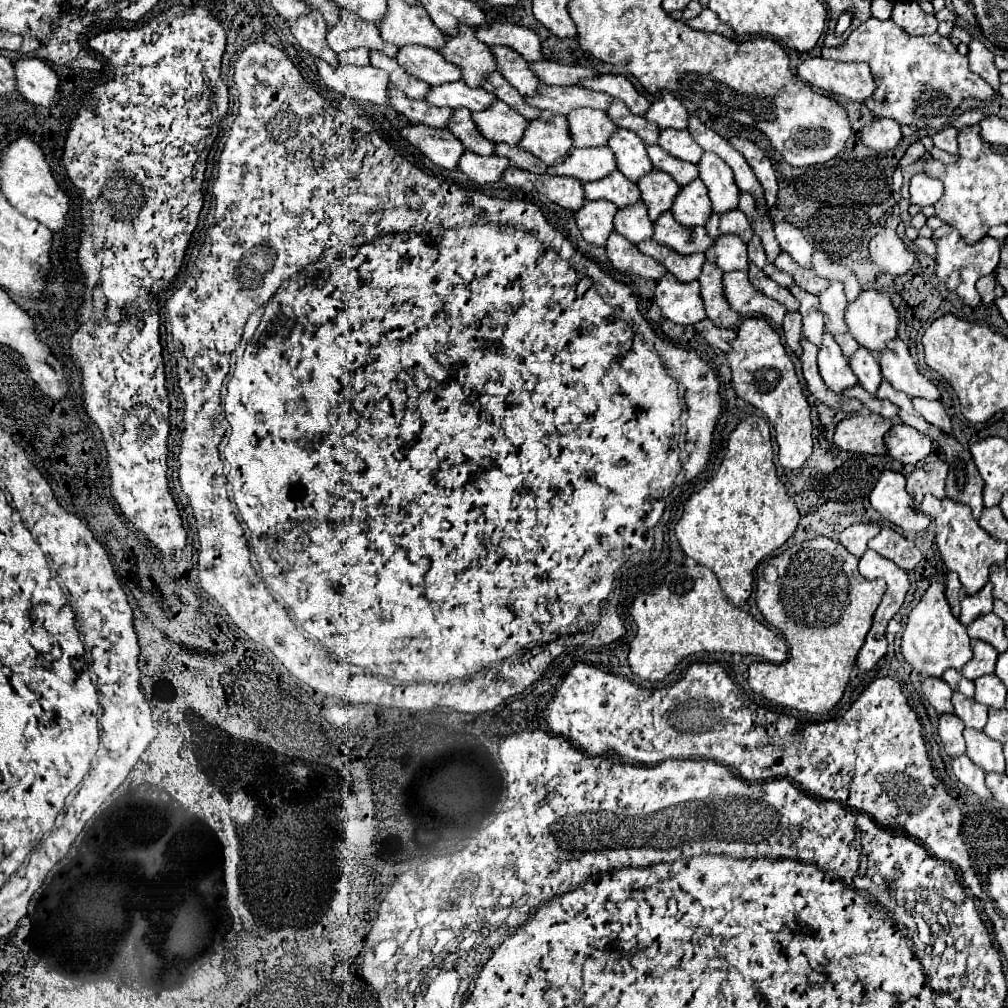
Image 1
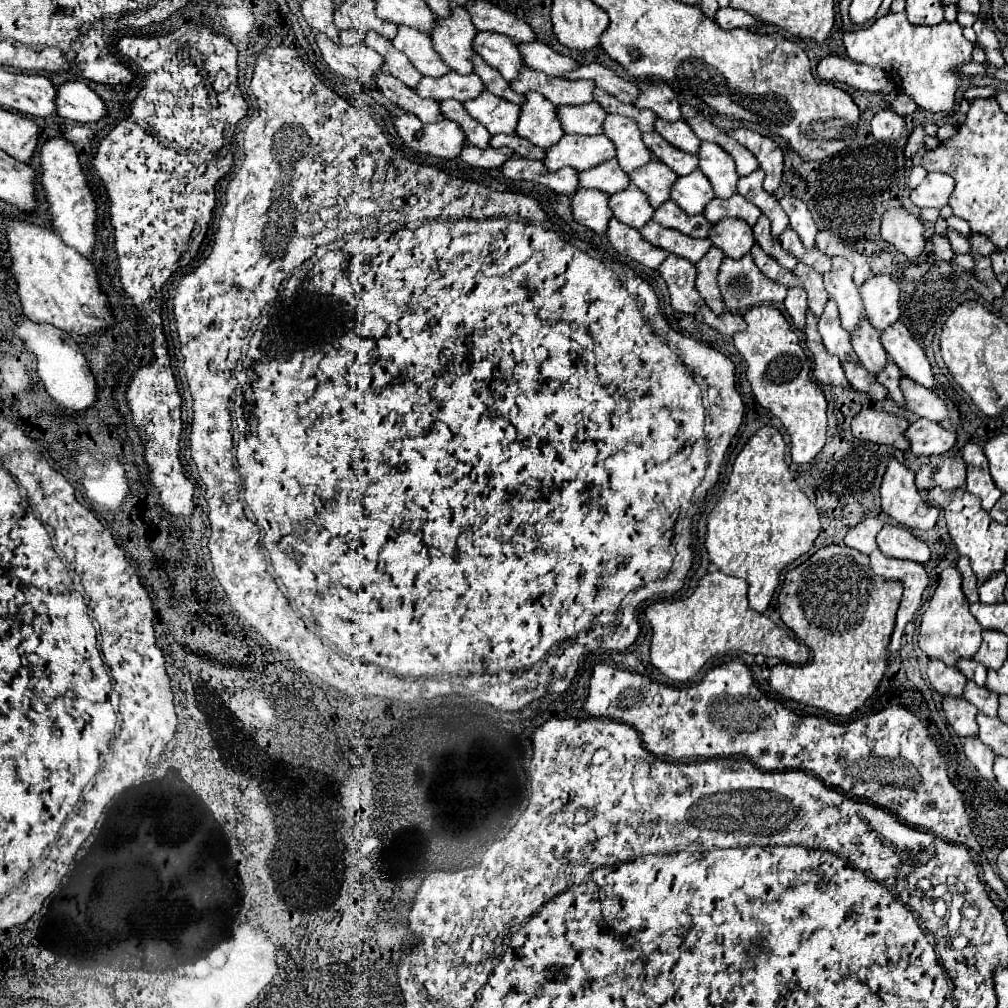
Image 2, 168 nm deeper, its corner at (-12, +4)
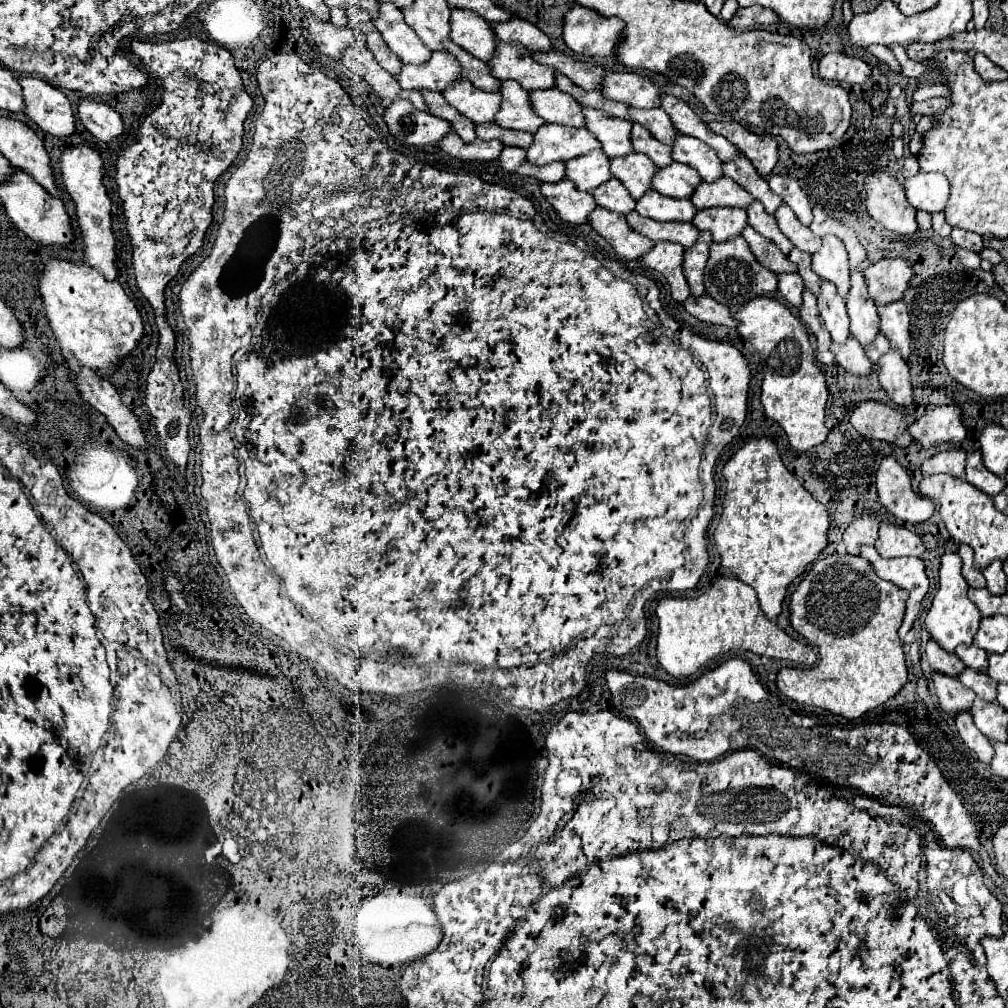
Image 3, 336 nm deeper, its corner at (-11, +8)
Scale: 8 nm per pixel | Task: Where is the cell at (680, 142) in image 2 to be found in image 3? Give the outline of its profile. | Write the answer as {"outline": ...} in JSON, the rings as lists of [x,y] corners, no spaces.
{"outline":[[[658,107],[658,109],[648,109],[648,111],[640,111],[640,109],[630,109],[630,115],[636,123],[644,125],[646,129],[650,129],[650,133],[666,145],[672,145],[672,139],[676,139],[678,131],[672,127],[672,121],[668,119],[668,113]]]}

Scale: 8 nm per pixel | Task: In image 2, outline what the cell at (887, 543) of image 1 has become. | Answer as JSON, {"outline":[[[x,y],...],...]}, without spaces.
{"outline":[[[885,525],[883,531],[877,535],[877,545],[883,555],[893,559],[911,559],[917,563],[927,563],[931,555],[929,547],[901,525]]]}

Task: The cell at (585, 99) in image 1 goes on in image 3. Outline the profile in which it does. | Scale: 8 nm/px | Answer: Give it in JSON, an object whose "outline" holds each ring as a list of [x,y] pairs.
{"outline":[[[498,43],[496,57],[490,61],[492,75],[500,81],[514,79],[528,91],[542,91],[542,89],[554,89],[556,83],[556,71],[550,67],[544,67],[532,59],[530,53],[526,53],[524,47],[518,43]]]}

